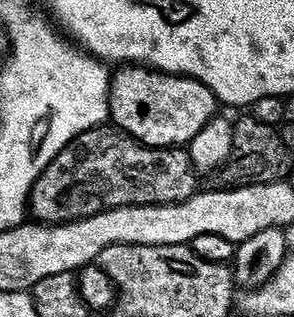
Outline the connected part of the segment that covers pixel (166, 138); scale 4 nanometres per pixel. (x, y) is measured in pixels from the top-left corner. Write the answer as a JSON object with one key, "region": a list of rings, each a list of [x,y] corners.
{"region":[[[127,65],[116,70],[110,80],[110,118],[115,119],[114,126],[122,134],[130,135],[147,147],[186,148],[197,137],[197,133],[205,129],[207,122],[216,118],[215,107],[217,100],[213,92],[203,83],[189,79],[186,75],[165,75],[142,65]]]}

